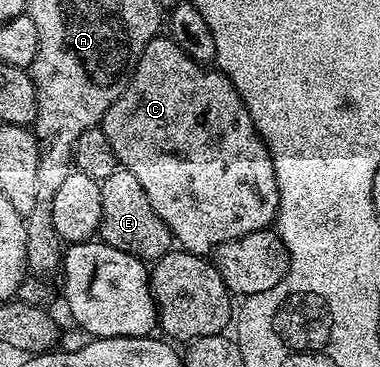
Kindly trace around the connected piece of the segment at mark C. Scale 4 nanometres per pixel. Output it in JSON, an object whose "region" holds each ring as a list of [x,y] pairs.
{"region":[[[158,35],[143,50],[139,62],[133,71],[133,77],[129,79],[129,85],[115,98],[111,110],[102,118],[100,128],[107,134],[107,142],[111,142],[111,150],[115,150],[115,158],[118,165],[125,168],[135,178],[139,178],[139,186],[143,186],[147,199],[151,201],[151,206],[155,206],[155,214],[163,218],[163,222],[171,230],[174,241],[184,251],[194,252],[196,256],[208,257],[216,253],[219,246],[225,242],[231,242],[235,238],[243,238],[252,232],[264,232],[276,221],[277,207],[279,206],[279,190],[277,189],[277,179],[275,170],[271,162],[271,154],[267,146],[261,141],[261,135],[255,130],[251,122],[251,114],[247,114],[247,106],[243,98],[235,90],[235,86],[220,70],[213,66],[196,64],[183,50],[179,50],[177,43],[169,39],[168,35]]]}

